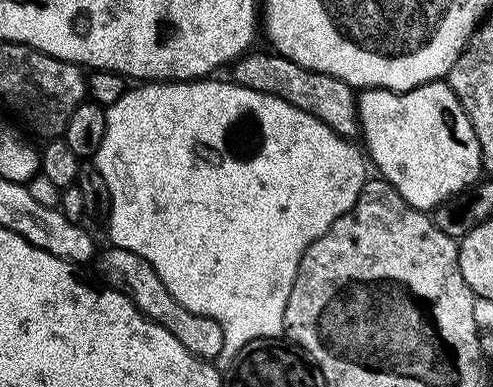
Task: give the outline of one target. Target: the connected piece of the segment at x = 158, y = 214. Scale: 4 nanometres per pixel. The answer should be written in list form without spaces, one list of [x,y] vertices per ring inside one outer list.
[[[225,79],[225,81],[216,80],[149,81],[137,84],[135,86],[137,89],[132,89],[132,87],[125,88],[122,99],[118,99],[114,104],[107,106],[106,135],[102,135],[102,147],[98,147],[94,161],[99,168],[102,179],[106,179],[106,187],[110,187],[110,195],[108,196],[110,208],[107,210],[106,218],[108,217],[108,233],[112,236],[112,239],[110,239],[111,244],[122,247],[126,251],[134,251],[134,255],[142,255],[142,259],[146,259],[146,263],[150,263],[150,267],[154,267],[154,271],[158,271],[158,279],[162,279],[162,283],[166,283],[166,291],[170,291],[170,295],[174,295],[174,299],[178,299],[178,303],[182,303],[182,307],[186,307],[186,311],[194,311],[194,315],[206,315],[206,319],[214,319],[220,324],[224,342],[222,343],[222,351],[216,356],[215,364],[220,367],[228,367],[231,366],[232,361],[238,355],[238,351],[242,351],[242,347],[246,347],[246,343],[257,341],[258,339],[266,339],[267,337],[276,339],[284,333],[286,299],[290,299],[290,287],[294,287],[294,279],[296,278],[302,255],[308,250],[310,243],[314,243],[314,239],[321,237],[339,217],[346,215],[346,211],[350,211],[350,207],[354,207],[354,203],[358,199],[358,195],[362,191],[366,180],[366,174],[364,174],[364,161],[366,165],[366,157],[361,150],[360,154],[352,146],[355,144],[349,138],[338,135],[330,127],[326,127],[326,123],[322,123],[322,119],[314,119],[314,115],[310,115],[306,111],[302,111],[274,95],[266,95],[262,91],[250,91],[250,87],[242,87],[231,79]]]

